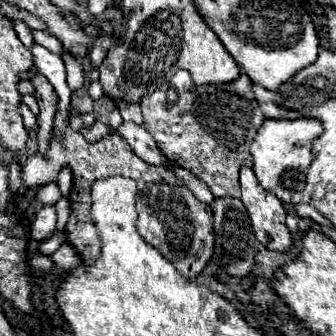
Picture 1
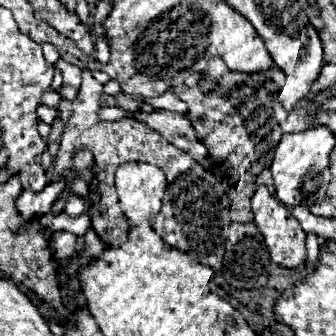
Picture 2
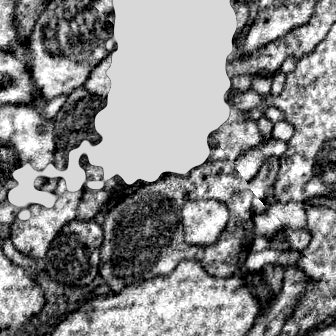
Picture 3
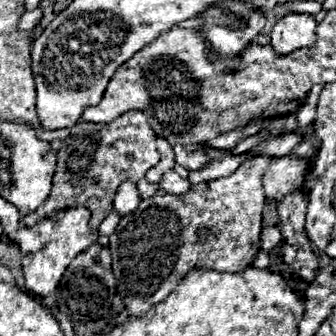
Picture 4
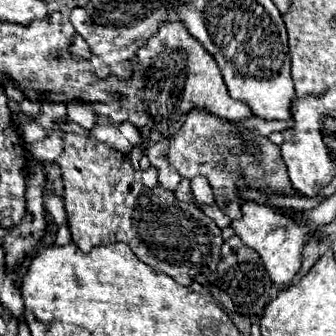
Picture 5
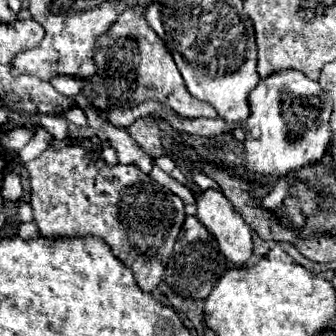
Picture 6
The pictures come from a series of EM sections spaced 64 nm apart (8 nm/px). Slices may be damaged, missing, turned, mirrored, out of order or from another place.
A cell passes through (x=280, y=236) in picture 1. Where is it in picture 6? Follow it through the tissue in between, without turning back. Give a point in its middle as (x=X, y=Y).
(x=214, y=211)

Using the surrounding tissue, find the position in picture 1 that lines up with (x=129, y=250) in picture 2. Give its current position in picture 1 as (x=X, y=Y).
(x=106, y=253)

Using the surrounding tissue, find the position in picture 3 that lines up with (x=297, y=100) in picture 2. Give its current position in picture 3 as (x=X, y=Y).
(x=43, y=87)

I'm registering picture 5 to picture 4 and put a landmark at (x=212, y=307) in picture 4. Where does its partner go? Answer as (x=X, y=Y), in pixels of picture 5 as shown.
(x=105, y=280)

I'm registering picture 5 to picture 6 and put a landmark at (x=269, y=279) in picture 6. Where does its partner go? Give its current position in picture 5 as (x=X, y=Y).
(x=312, y=297)

